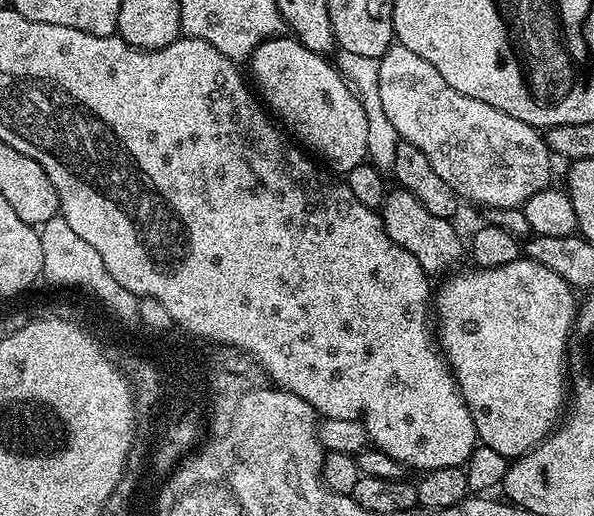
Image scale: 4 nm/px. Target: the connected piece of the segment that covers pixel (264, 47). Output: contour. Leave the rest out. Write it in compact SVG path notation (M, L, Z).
M283 38L267 39L257 45L249 60L250 78L253 83L255 78L254 86L262 102L308 152L324 155L326 166L332 172L346 173L357 169L357 165L367 159L369 145L369 124L365 122L365 109L358 94L339 74L338 66L331 64L330 67L324 56L305 49L298 39Z

